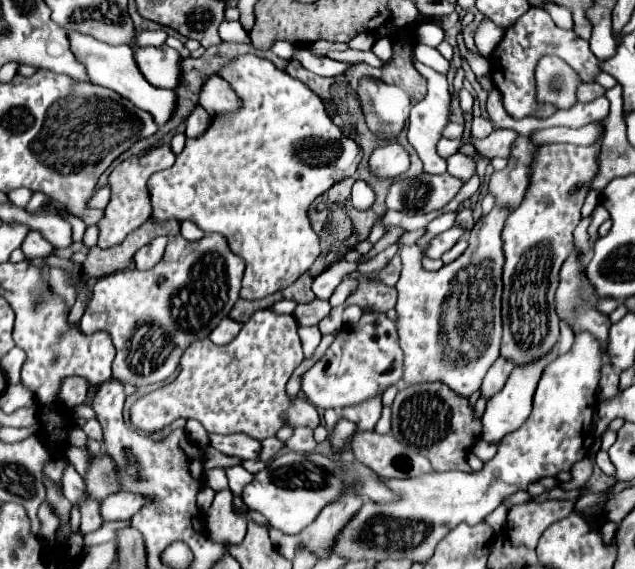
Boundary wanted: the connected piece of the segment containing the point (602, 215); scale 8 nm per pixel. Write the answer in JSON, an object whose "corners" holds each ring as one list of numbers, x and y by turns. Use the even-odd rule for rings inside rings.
{"corners":[[599,205,595,211,593,211,593,219,591,219,591,225,589,225,589,241,593,243,599,235,597,235,597,229,601,223,605,223,609,219,609,213,603,205]]}

